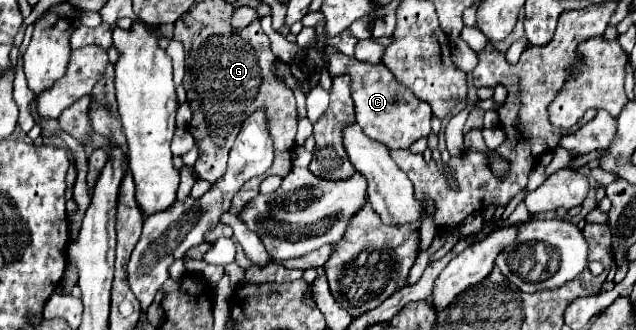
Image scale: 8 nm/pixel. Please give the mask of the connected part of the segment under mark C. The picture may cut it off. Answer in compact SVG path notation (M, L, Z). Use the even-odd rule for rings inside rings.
M334 53L328 57L328 73L330 77L338 77L344 73L350 75L350 93L354 99L356 123L364 129L364 133L368 133L368 137L384 143L388 149L408 149L420 137L430 135L430 105L410 93L402 93L402 85L386 69L384 63L372 65L354 57L346 57L342 53Z

